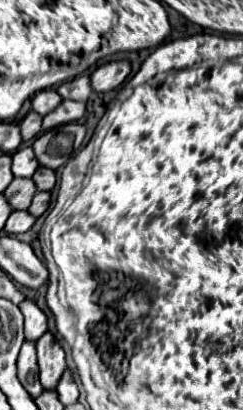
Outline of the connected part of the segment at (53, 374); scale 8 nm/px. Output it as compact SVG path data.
M49 331L35 343L35 347L37 347L37 359L39 359L41 385L47 391L55 391L59 377L65 371L65 353Z

